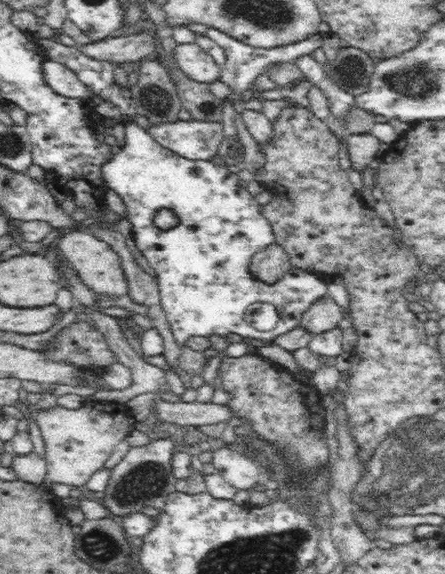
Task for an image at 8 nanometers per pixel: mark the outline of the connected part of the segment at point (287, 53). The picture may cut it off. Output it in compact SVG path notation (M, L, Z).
M209 26L205 32L203 32L202 36L206 36L214 42L221 46L225 53L228 55L228 62L222 67L222 71L220 72L220 77L218 80L221 80L229 90L231 90L231 94L229 94L228 98L233 98L233 100L239 100L239 102L245 102L243 100L243 94L247 92L247 88L249 88L249 84L259 76L259 74L263 74L267 65L273 63L281 63L281 62L295 62L299 56L303 56L303 54L312 54L315 50L321 48L323 34L317 32L313 34L313 36L302 40L302 42L294 43L288 46L281 46L277 48L255 48L246 44L245 42L241 42L236 38L229 36L227 33Z

